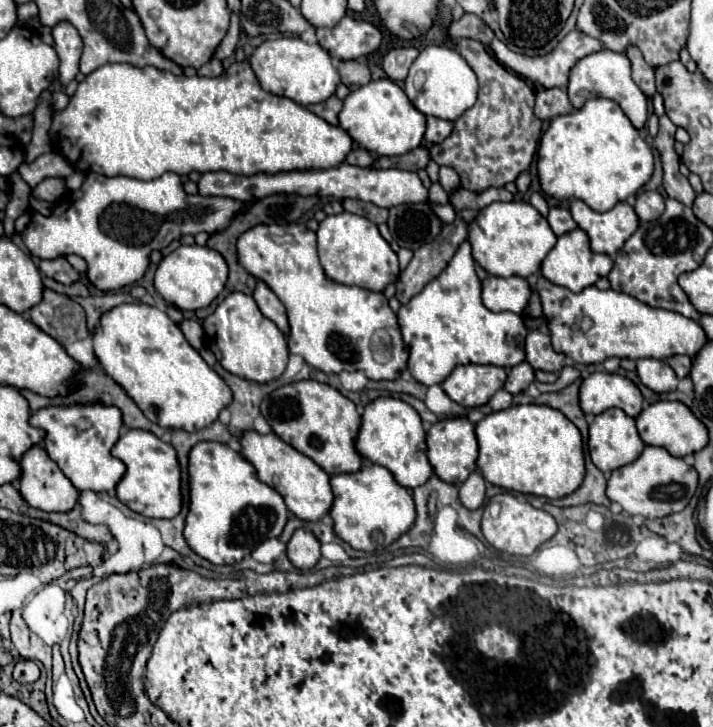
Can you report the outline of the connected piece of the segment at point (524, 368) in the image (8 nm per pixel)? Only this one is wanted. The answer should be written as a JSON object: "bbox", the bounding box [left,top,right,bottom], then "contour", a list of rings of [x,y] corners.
{"bbox":[504,361,534,395],"contour":[[[522,361],[520,365],[514,365],[508,371],[504,389],[512,395],[518,395],[518,393],[524,393],[532,381],[534,381],[534,369],[532,369],[532,365],[528,365],[528,361]]]}

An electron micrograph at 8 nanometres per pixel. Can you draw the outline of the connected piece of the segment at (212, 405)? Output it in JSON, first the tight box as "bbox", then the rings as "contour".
{"bbox":[94,303,232,431],"contour":[[[126,303],[102,315],[94,333],[94,351],[104,371],[134,399],[140,411],[154,423],[166,429],[198,431],[212,425],[220,411],[232,403],[232,391],[224,379],[200,357],[200,353],[186,341],[178,325],[160,309],[144,303]]]}

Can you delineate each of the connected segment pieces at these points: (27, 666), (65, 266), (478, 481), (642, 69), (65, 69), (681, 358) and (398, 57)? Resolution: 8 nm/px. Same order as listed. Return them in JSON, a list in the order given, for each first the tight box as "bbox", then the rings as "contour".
[{"bbox":[14,659,40,683],"contour":[[[22,659],[16,663],[14,667],[14,679],[20,681],[20,683],[34,683],[38,681],[40,677],[40,669],[34,661],[28,661],[28,659]]]},{"bbox":[38,257,80,285],"contour":[[[64,257],[52,259],[52,261],[40,261],[38,269],[40,269],[42,275],[46,275],[50,279],[56,279],[60,283],[66,283],[66,285],[76,283],[80,279],[80,273]]]},{"bbox":[460,471,486,509],"contour":[[[474,471],[460,485],[460,501],[468,509],[478,509],[484,505],[484,499],[486,499],[486,481],[480,471]]]},{"bbox":[626,45,656,97],"contour":[[[628,45],[626,49],[628,59],[632,61],[632,77],[636,81],[636,85],[642,89],[642,93],[646,97],[652,97],[656,93],[656,85],[654,85],[654,67],[650,67],[644,61],[644,55],[640,53],[640,49],[636,45]]]},{"bbox":[52,21,82,87],"contour":[[[60,21],[52,27],[54,49],[60,59],[60,83],[66,87],[78,73],[78,63],[82,55],[82,39],[72,23]]]},{"bbox":[666,355,692,379],"contour":[[[672,355],[666,359],[666,363],[674,369],[674,373],[682,379],[682,377],[688,377],[690,369],[692,369],[692,359],[688,359],[686,355]]]},{"bbox":[382,47,418,83],"contour":[[[396,47],[382,59],[382,69],[386,71],[386,75],[392,81],[402,83],[408,75],[408,69],[410,69],[412,61],[416,57],[418,57],[418,49],[414,49],[414,47]]]}]

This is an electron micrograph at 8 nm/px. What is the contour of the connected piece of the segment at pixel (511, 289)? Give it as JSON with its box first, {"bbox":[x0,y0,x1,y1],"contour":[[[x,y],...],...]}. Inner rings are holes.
{"bbox":[482,277,530,315],"contour":[[[488,277],[482,281],[482,301],[490,311],[512,311],[516,315],[522,315],[528,307],[530,299],[530,287],[528,281],[522,277]]]}

